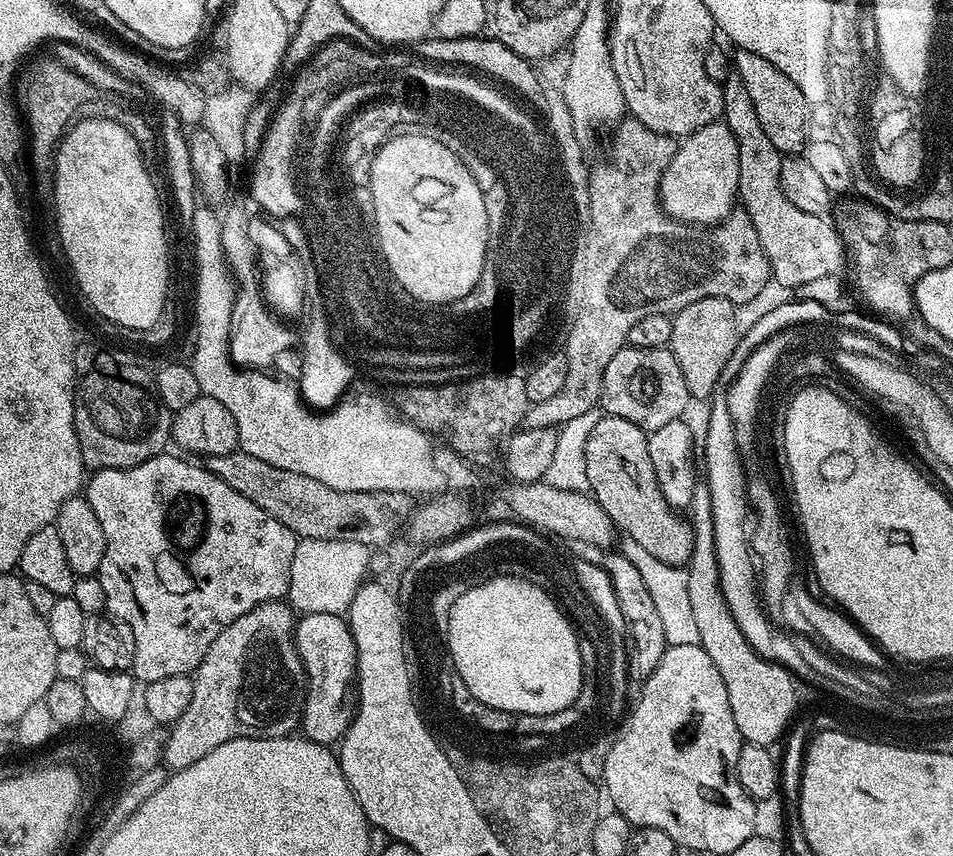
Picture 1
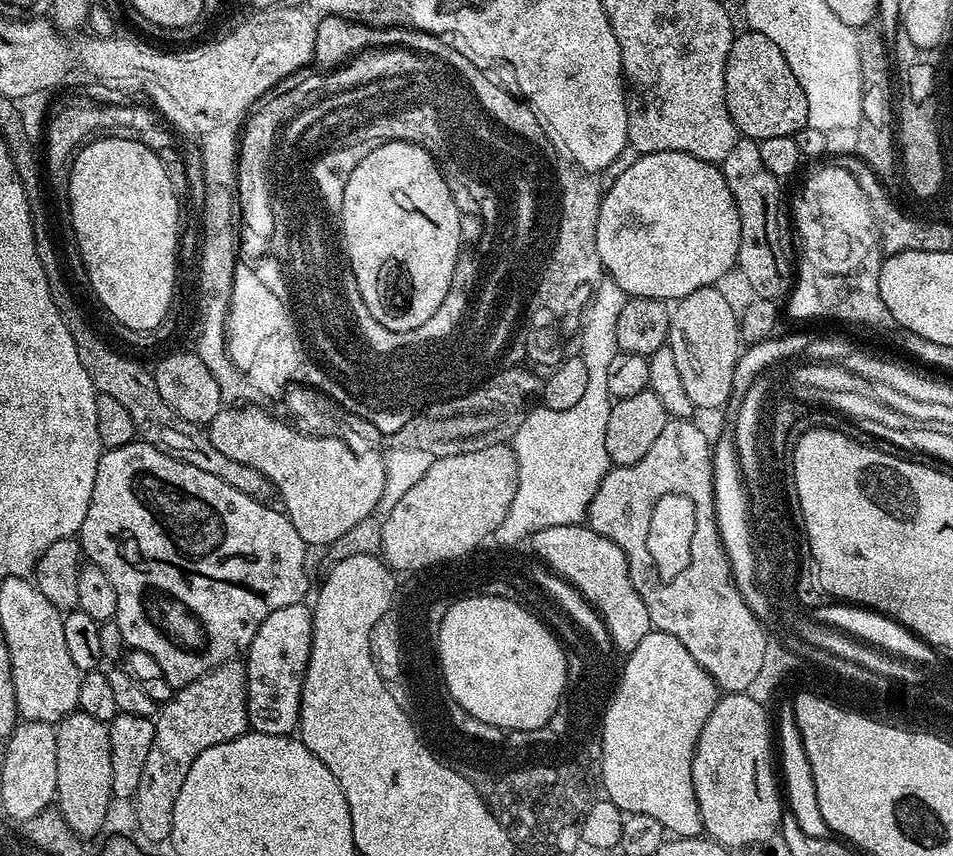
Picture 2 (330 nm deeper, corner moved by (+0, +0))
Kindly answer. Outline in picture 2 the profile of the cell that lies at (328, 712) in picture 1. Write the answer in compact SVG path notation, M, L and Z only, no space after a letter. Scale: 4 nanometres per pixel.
M304 603L282 606L258 626L246 653L248 726L271 736L292 736L300 723L304 675L312 649L312 609Z

